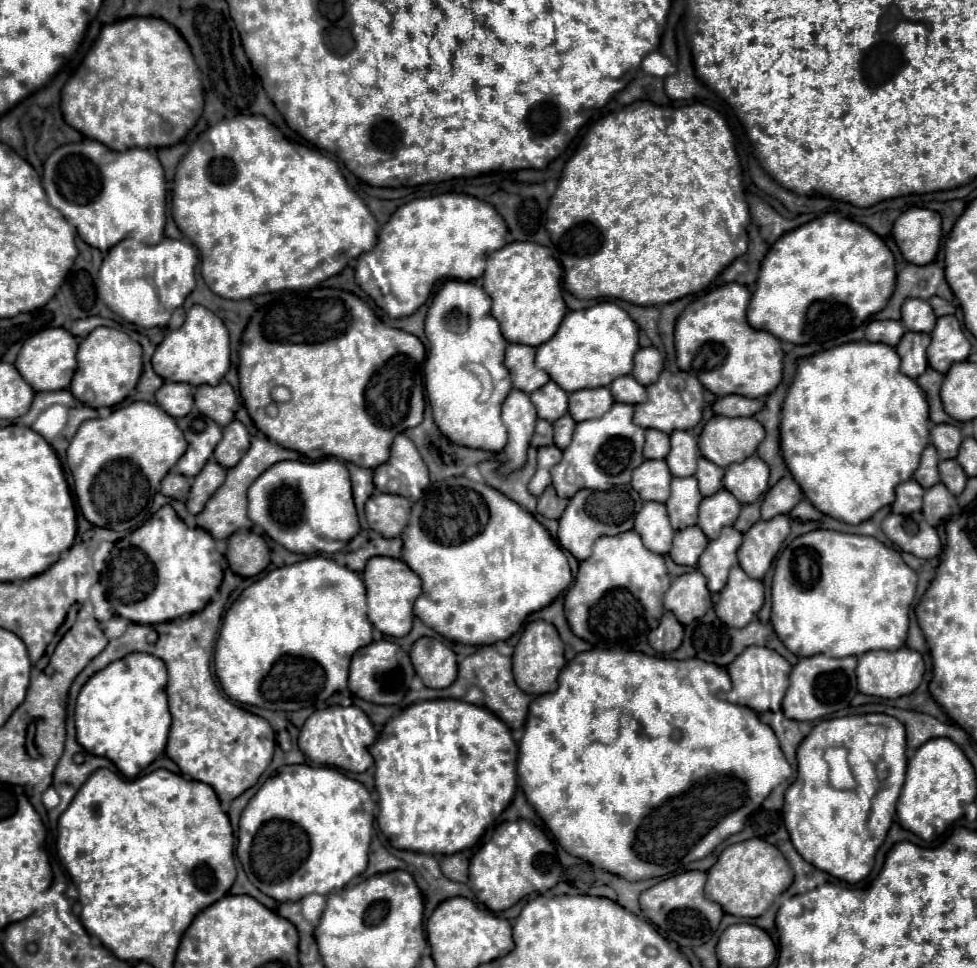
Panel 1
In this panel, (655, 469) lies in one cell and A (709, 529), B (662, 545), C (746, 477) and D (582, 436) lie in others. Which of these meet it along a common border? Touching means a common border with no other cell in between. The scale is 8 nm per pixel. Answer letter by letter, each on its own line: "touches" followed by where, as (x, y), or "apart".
A: apart
B: touches (654, 501)
C: apart
D: touches (634, 470)

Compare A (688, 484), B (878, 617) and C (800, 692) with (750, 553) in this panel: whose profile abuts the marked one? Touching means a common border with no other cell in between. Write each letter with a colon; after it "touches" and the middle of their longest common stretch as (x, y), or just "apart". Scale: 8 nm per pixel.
A: apart
B: touches (778, 554)
C: apart

